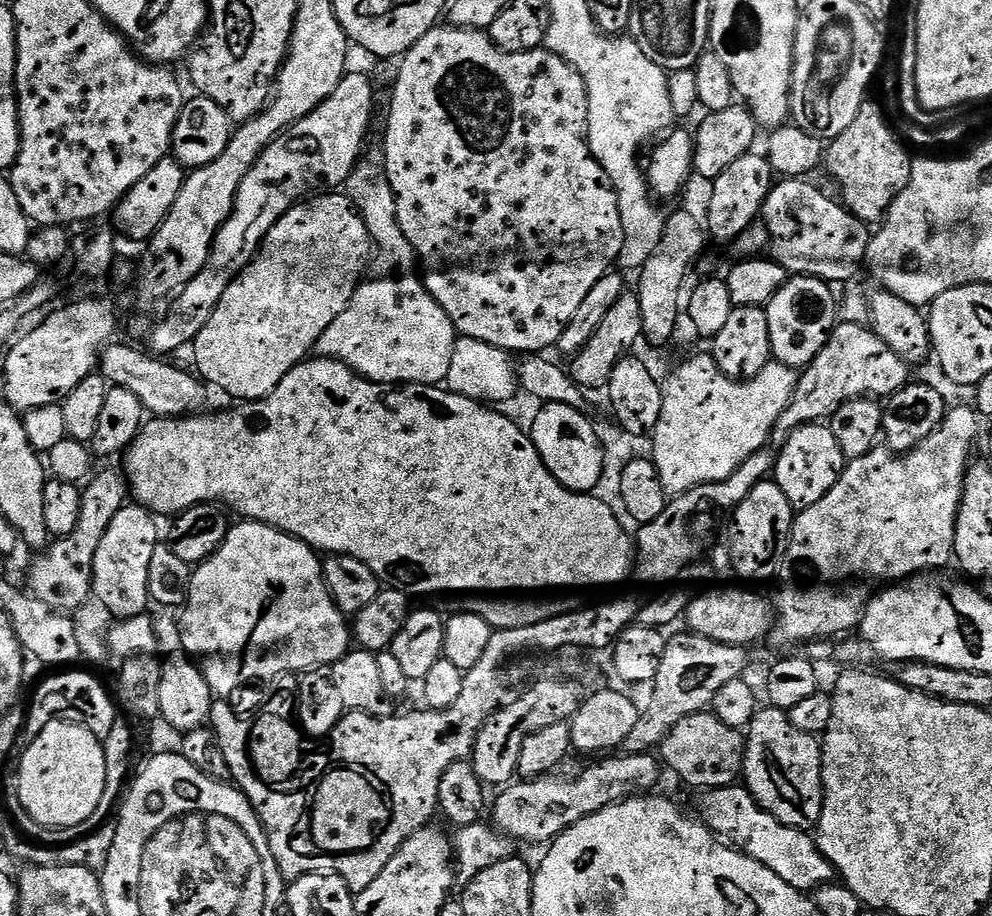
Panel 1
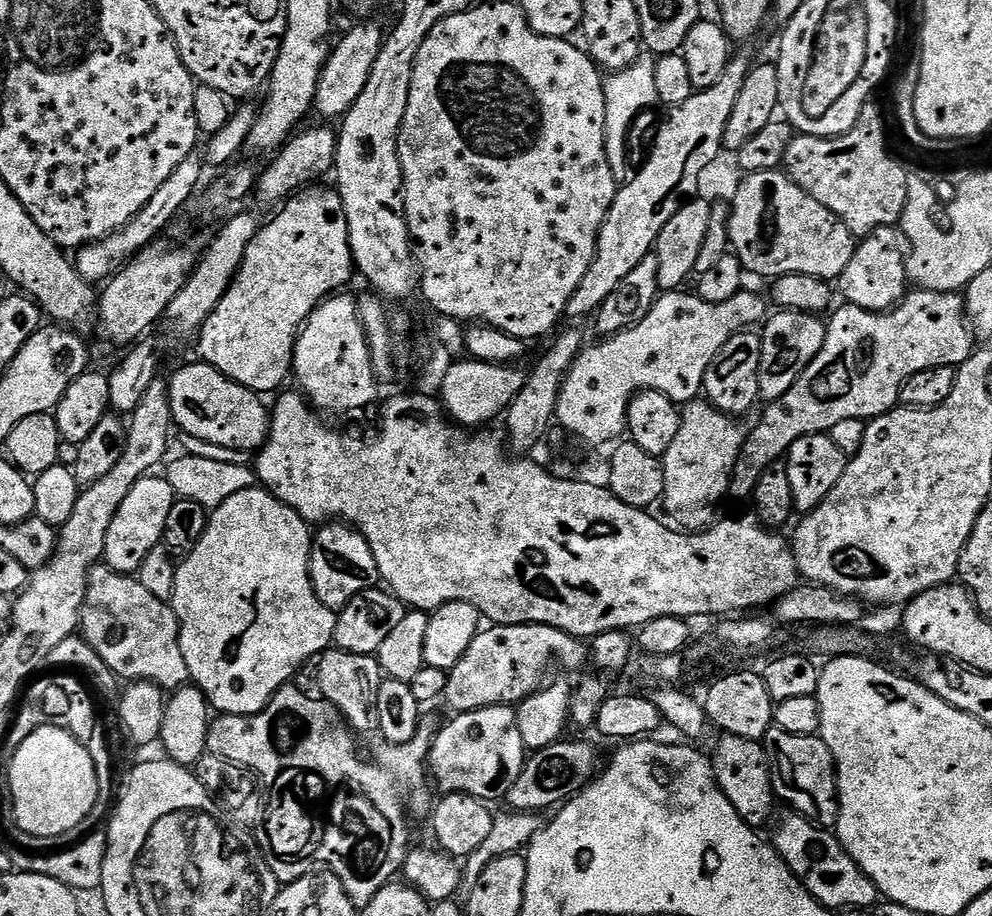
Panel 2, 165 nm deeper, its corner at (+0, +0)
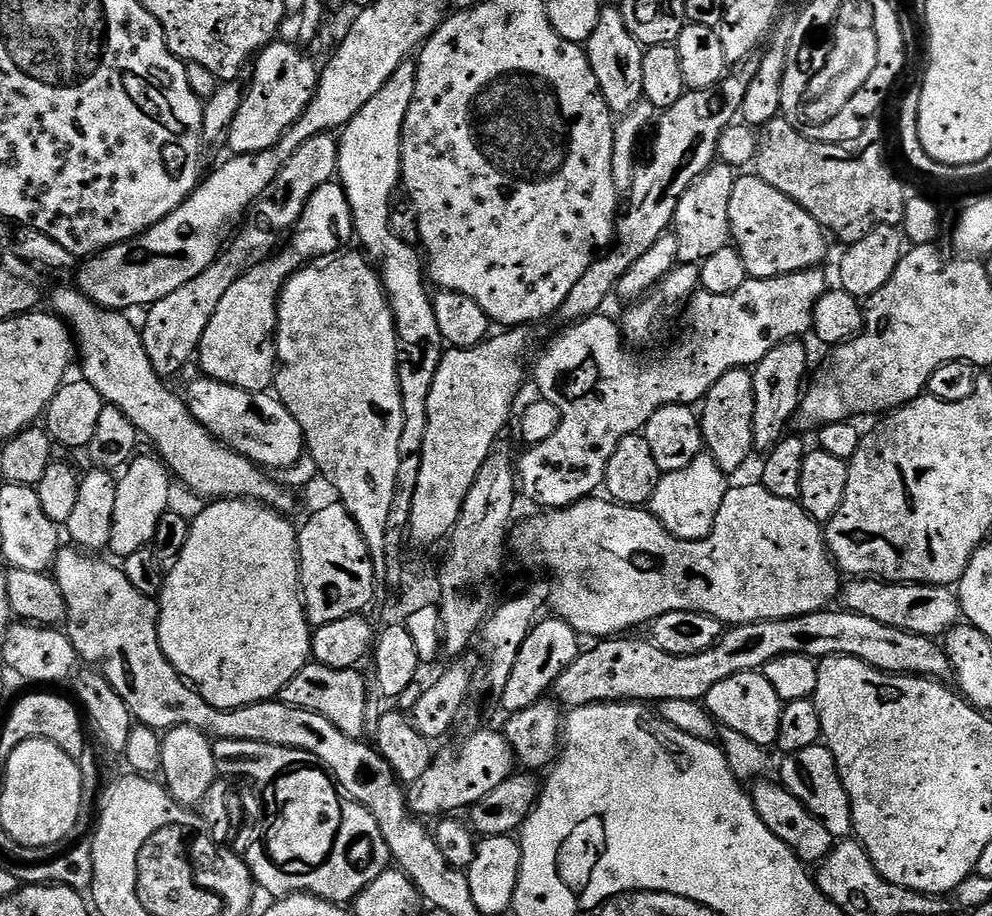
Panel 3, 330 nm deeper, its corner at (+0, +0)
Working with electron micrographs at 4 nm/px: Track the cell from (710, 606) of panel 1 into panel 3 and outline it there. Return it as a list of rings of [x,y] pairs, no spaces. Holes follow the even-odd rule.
[[[852,578],[843,585],[838,600],[844,603],[841,605],[845,612],[862,614],[866,618],[874,618],[874,622],[886,622],[886,626],[933,638],[943,637],[949,628],[956,627],[962,616],[959,595],[943,584]]]

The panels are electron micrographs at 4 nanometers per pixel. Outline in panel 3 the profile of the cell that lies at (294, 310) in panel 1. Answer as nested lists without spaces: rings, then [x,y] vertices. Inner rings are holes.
[[[329,182],[318,186],[314,194],[306,202],[302,214],[298,218],[295,228],[291,229],[292,245],[285,250],[281,256],[276,256],[273,260],[264,260],[253,263],[248,271],[242,273],[238,282],[222,294],[222,302],[218,302],[218,310],[210,318],[206,326],[206,334],[202,334],[202,342],[198,353],[198,364],[205,377],[209,380],[217,380],[223,384],[233,384],[239,388],[244,388],[247,392],[263,392],[271,389],[274,384],[274,377],[278,367],[276,359],[276,306],[280,303],[280,291],[284,289],[284,282],[293,271],[294,264],[291,260],[295,256],[303,258],[315,258],[318,256],[330,256],[334,252],[339,252],[345,247],[344,244],[354,236],[352,227],[352,211],[350,202],[346,198],[344,188],[338,182]]]

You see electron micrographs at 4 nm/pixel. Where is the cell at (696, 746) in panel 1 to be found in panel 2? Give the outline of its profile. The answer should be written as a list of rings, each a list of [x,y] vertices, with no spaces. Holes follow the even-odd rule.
[[[741,736],[719,737],[716,749],[710,752],[712,761],[712,773],[716,776],[716,784],[730,798],[734,810],[746,823],[753,826],[761,826],[772,816],[772,807],[778,804],[778,797],[772,790],[772,775],[766,758],[766,750],[763,743]]]

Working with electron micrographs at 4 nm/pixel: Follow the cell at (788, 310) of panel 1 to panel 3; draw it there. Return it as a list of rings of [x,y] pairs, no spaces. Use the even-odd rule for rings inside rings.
[[[796,338],[781,341],[770,349],[754,365],[752,381],[754,382],[754,426],[752,442],[757,449],[771,450],[785,435],[783,424],[793,419],[802,395],[800,383],[804,380],[804,371],[808,368],[808,352]]]

